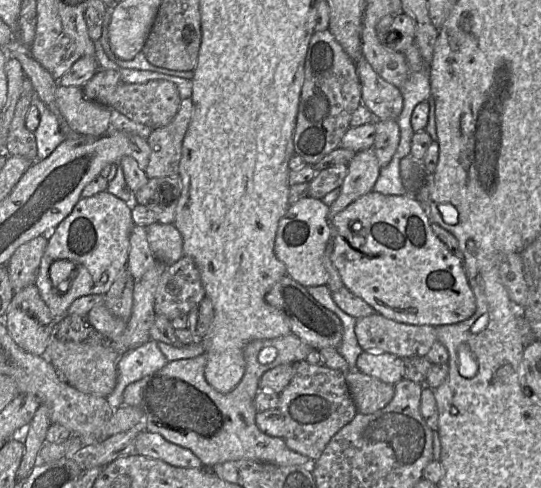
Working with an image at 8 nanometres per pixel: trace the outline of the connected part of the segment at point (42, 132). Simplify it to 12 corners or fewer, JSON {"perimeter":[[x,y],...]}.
{"perimeter":[[34,94],[31,105],[40,121],[33,132],[36,161],[66,140],[58,117]]}

